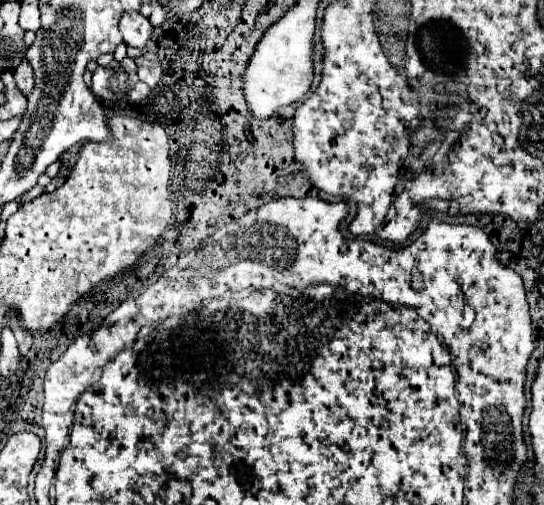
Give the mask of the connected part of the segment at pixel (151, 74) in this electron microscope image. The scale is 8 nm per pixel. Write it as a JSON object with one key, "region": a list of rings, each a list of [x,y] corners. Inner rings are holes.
{"region":[[[142,53],[140,57],[134,59],[134,63],[138,65],[138,77],[140,81],[144,81],[148,87],[156,87],[160,77],[162,77],[162,67],[158,63],[156,53]]]}

